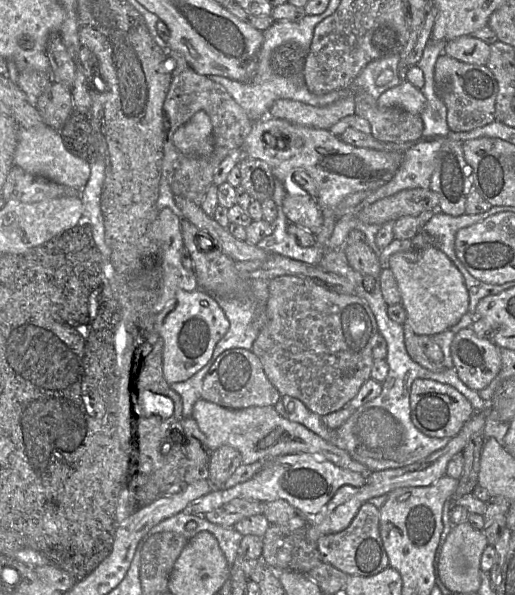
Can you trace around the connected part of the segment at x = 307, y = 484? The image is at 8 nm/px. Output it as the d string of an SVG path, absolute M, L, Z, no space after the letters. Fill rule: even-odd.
M310 454L283 455L263 462L263 467L249 480L231 488L213 489L200 498L187 510L195 515L205 515L235 499L257 500L270 502L284 500L307 517L319 516L336 491L344 486L361 487L366 476L340 468L332 462Z

